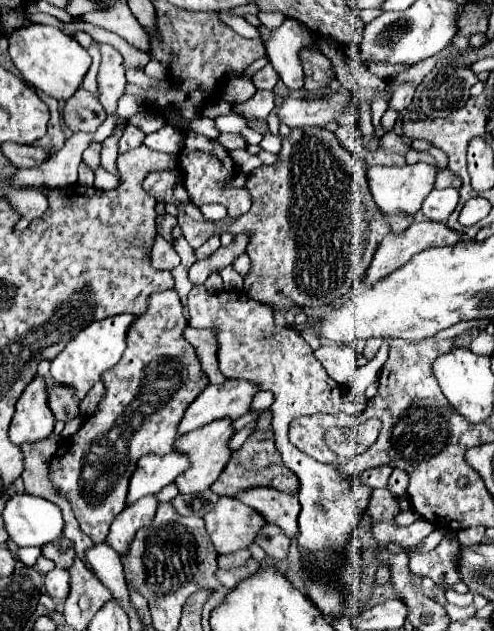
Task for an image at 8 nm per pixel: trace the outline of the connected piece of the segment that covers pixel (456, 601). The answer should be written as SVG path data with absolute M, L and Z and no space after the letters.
M448 589L448 591L446 591L446 601L452 603L452 605L458 605L458 607L466 607L466 605L472 605L472 593L460 595L460 593Z

